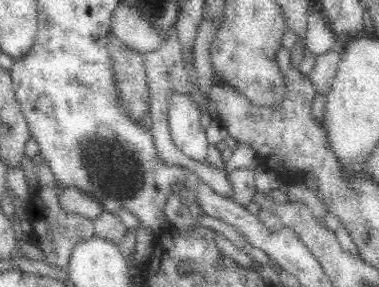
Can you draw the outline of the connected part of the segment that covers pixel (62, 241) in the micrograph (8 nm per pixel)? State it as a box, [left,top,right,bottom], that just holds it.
[22,179,94,269]

